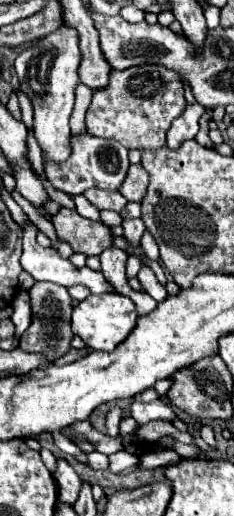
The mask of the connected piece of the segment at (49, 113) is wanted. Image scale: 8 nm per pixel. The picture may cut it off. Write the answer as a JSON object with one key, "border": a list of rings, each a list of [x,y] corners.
{"border":[[[60,27],[54,33],[38,39],[34,45],[24,49],[16,57],[16,73],[20,79],[20,89],[30,97],[34,105],[34,135],[44,151],[46,161],[62,163],[70,155],[70,127],[68,119],[74,107],[74,91],[80,83],[78,79],[80,47],[76,31],[72,27]]]}

